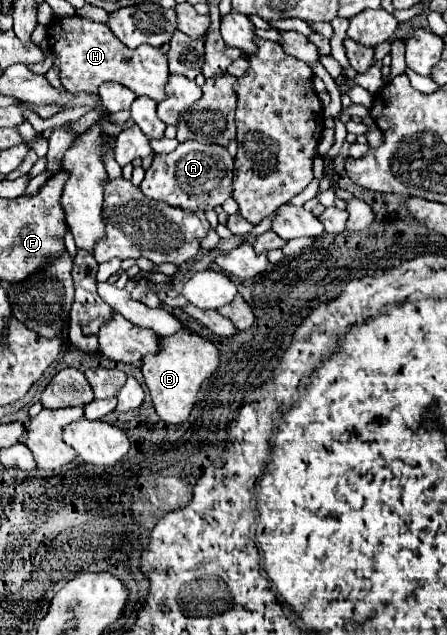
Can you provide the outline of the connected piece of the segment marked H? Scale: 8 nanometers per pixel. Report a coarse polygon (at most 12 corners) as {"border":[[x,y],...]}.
{"border":[[55,17],[61,83],[95,93],[115,81],[165,99],[167,57],[127,49],[105,23]]}

